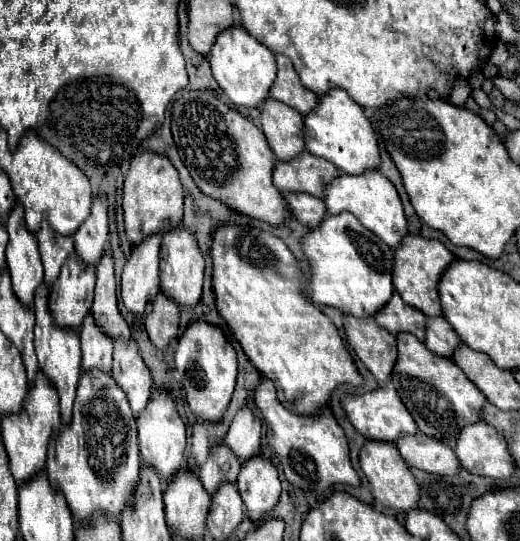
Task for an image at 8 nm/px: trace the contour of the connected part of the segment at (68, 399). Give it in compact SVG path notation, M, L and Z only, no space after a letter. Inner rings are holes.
M40 285L40 289L36 291L34 313L36 313L36 329L34 329L36 341L34 341L34 345L36 345L40 371L44 373L44 377L50 381L50 385L56 389L56 393L60 397L60 415L62 415L64 425L70 425L72 405L74 405L76 389L78 389L78 381L80 381L80 337L78 337L78 333L64 331L52 323L52 317L48 315L48 289L46 289L46 285Z

